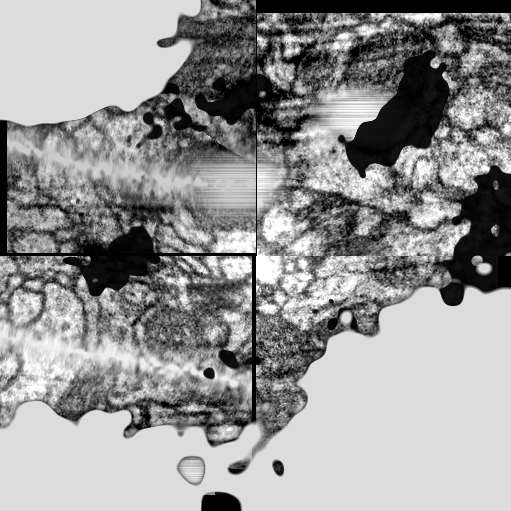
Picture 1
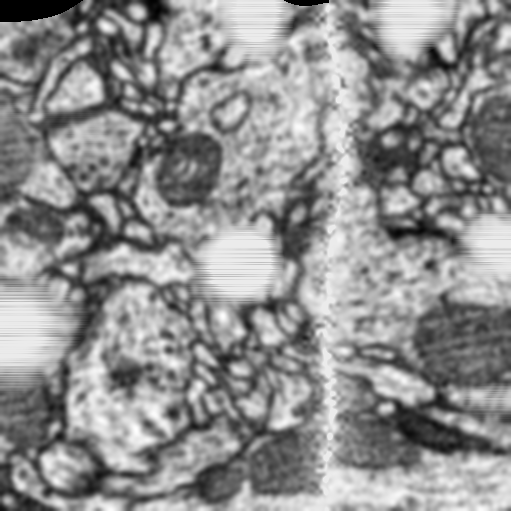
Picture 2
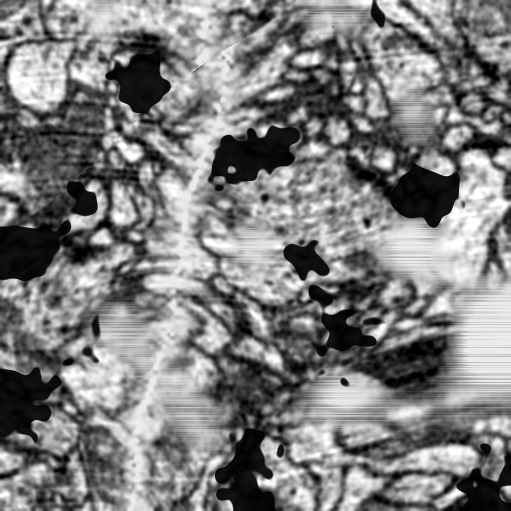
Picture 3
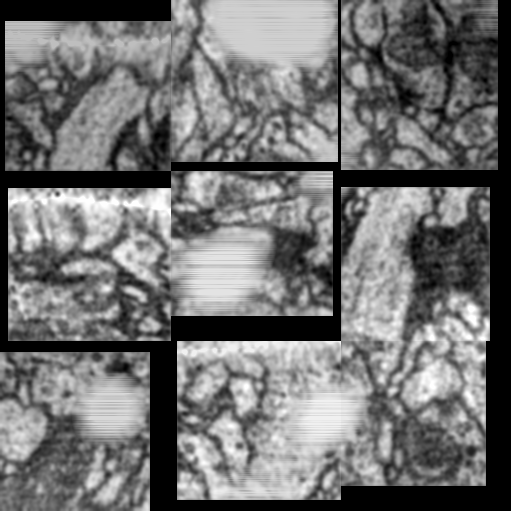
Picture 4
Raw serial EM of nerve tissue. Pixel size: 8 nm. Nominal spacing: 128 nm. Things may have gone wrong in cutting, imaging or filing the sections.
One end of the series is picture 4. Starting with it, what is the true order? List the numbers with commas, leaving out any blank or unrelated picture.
4, 3, 2, 1

